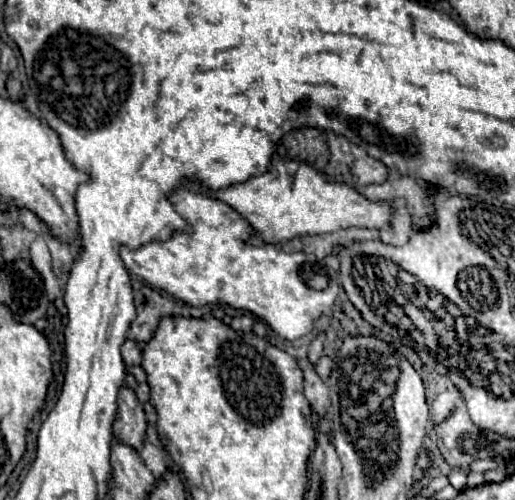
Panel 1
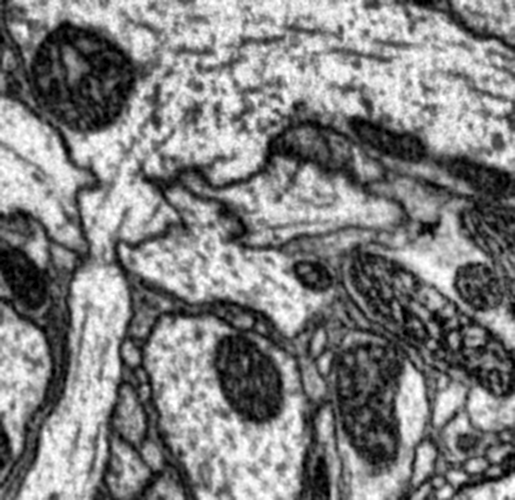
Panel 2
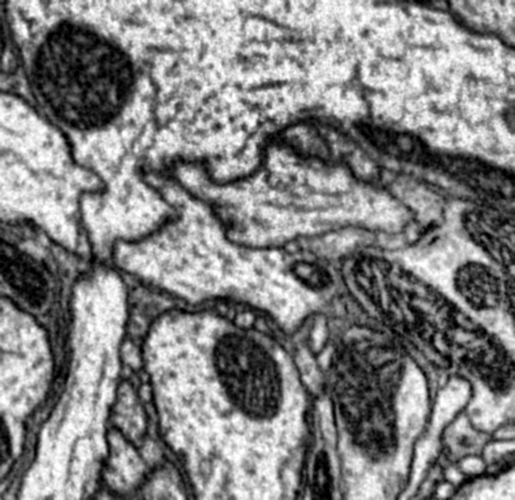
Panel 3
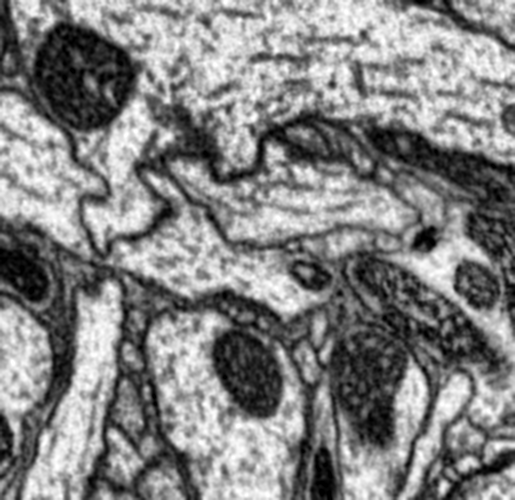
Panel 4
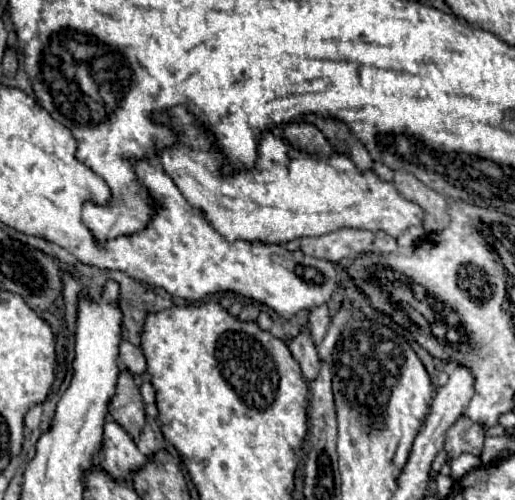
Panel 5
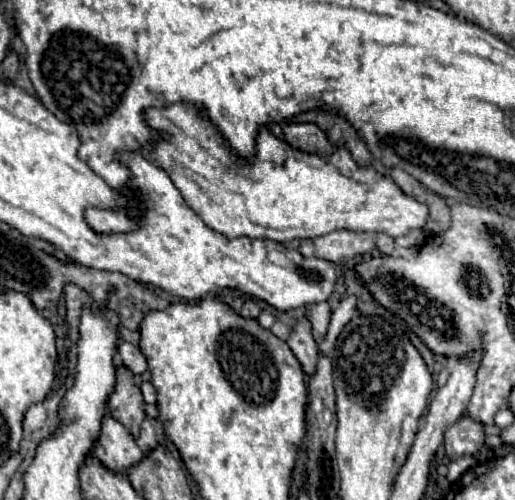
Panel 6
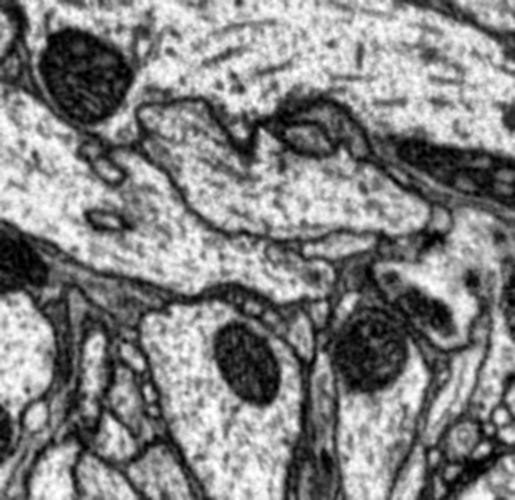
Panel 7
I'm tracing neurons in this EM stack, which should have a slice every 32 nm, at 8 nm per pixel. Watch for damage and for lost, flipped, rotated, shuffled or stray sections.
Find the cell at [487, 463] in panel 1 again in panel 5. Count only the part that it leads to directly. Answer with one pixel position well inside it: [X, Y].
[463, 465]

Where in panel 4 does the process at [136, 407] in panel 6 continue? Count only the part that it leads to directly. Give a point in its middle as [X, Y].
[127, 411]

